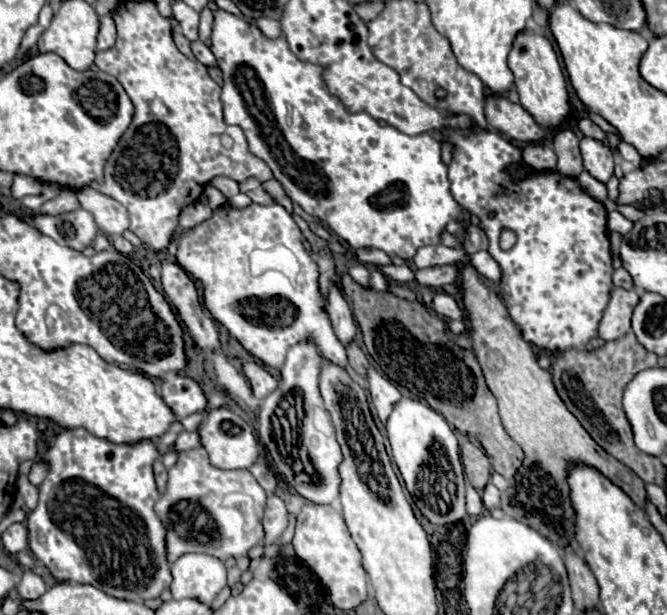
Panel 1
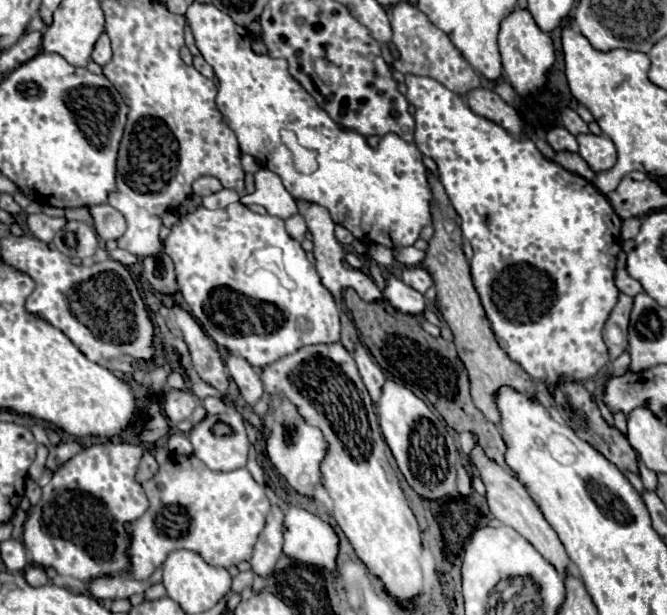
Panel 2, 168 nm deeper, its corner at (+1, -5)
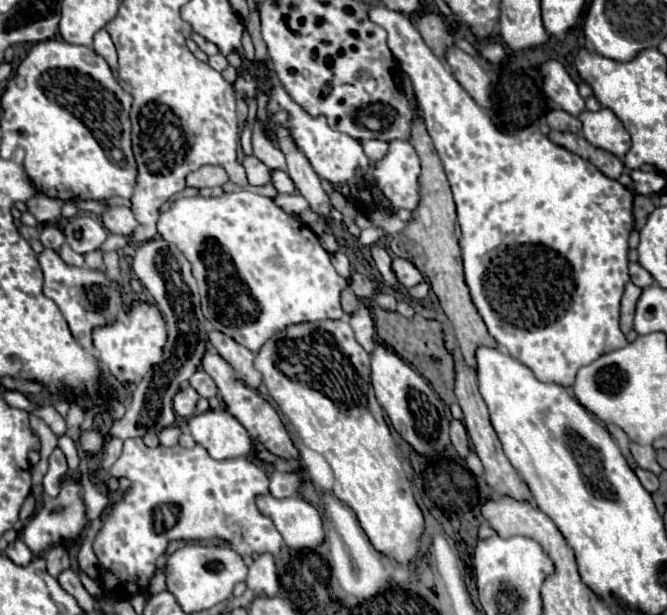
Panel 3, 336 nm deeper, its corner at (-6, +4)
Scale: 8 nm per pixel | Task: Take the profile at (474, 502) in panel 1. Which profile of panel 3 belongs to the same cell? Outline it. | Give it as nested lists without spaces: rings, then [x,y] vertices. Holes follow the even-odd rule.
[[[451,420],[451,442],[453,442],[455,450],[459,452],[459,456],[465,460],[469,456],[471,448],[469,448],[469,438],[467,438],[465,426],[459,420]]]

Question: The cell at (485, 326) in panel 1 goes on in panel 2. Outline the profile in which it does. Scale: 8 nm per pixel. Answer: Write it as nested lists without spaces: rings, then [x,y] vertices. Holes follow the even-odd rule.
[[[428,171],[428,183],[432,189],[432,227],[434,235],[428,241],[428,251],[426,257],[422,259],[422,267],[432,275],[434,287],[436,287],[436,301],[438,309],[442,313],[442,319],[448,323],[454,335],[454,345],[458,351],[458,357],[462,359],[464,367],[468,369],[470,377],[470,393],[474,405],[492,421],[498,423],[500,415],[494,403],[496,389],[502,385],[510,385],[516,391],[522,391],[526,395],[532,395],[532,379],[528,373],[520,369],[496,343],[496,337],[490,329],[488,317],[482,309],[480,297],[472,285],[472,275],[470,275],[470,265],[462,253],[462,229],[460,229],[460,217],[454,211],[454,207],[448,201],[448,195],[432,171]]]

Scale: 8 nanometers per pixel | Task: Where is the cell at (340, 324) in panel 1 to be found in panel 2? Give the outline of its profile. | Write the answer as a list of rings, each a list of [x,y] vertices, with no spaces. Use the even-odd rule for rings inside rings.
[[[296,199],[298,203],[298,213],[304,217],[310,233],[314,235],[314,257],[316,257],[316,267],[318,267],[318,273],[322,277],[322,283],[324,287],[336,297],[336,301],[342,301],[342,291],[347,288],[353,288],[359,297],[363,297],[366,302],[375,301],[381,298],[382,293],[378,289],[374,280],[369,279],[364,275],[364,273],[359,269],[346,269],[342,259],[344,259],[344,249],[342,249],[342,243],[336,239],[334,235],[334,227],[336,223],[332,221],[330,213],[316,205],[316,203],[310,203],[310,201],[300,201]],[[354,281],[354,282],[353,282]]]

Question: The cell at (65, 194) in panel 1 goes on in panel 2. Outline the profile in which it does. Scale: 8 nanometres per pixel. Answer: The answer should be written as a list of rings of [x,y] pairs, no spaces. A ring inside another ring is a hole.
[[[36,213],[36,215],[28,215],[28,227],[30,233],[42,241],[42,243],[50,243],[54,239],[54,235],[66,225],[64,217],[48,217],[44,213]]]

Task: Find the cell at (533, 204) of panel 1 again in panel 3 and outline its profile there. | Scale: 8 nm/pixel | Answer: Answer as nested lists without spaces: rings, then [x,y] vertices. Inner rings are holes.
[[[363,2],[371,22],[379,24],[381,28],[387,30],[389,34],[389,48],[395,56],[395,60],[399,62],[399,68],[409,74],[411,82],[413,82],[413,90],[417,96],[419,106],[425,112],[425,126],[427,132],[433,140],[433,146],[443,162],[447,180],[451,184],[453,190],[453,198],[457,204],[457,218],[459,218],[459,226],[463,230],[463,236],[459,240],[461,244],[461,252],[463,252],[463,266],[465,266],[465,282],[471,290],[473,302],[479,310],[479,314],[483,316],[491,336],[519,362],[523,362],[539,380],[543,382],[553,382],[559,386],[573,386],[577,370],[595,362],[599,356],[625,348],[627,340],[623,336],[623,332],[619,330],[619,302],[623,296],[623,286],[629,282],[629,274],[627,274],[627,238],[633,230],[633,192],[629,188],[625,188],[623,184],[619,184],[617,180],[607,178],[605,174],[601,174],[591,162],[583,160],[581,156],[565,150],[563,146],[551,142],[545,134],[541,134],[541,130],[533,124],[527,126],[515,134],[505,134],[479,106],[477,102],[465,92],[465,88],[455,80],[453,72],[449,68],[445,68],[445,64],[427,48],[427,44],[423,42],[421,34],[417,32],[417,28],[413,26],[411,18],[403,12],[397,10],[389,10],[385,4],[367,4]]]

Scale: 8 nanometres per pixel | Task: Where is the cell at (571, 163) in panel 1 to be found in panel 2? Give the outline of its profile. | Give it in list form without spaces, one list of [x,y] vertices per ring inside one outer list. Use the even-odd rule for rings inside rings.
[[[552,127],[548,133],[546,133],[546,141],[550,143],[550,147],[554,151],[578,151],[578,143],[576,143],[576,137],[572,133],[568,133],[568,129],[564,127]]]

